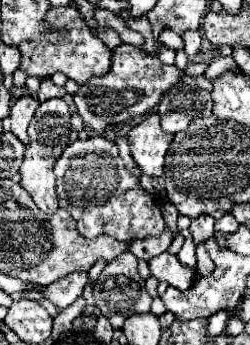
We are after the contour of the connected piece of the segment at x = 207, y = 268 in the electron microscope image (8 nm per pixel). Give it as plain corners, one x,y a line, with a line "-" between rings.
204,243
196,245
196,257
198,257
198,267
196,267
198,275
210,275
214,271
214,267
212,267
212,259
204,251

